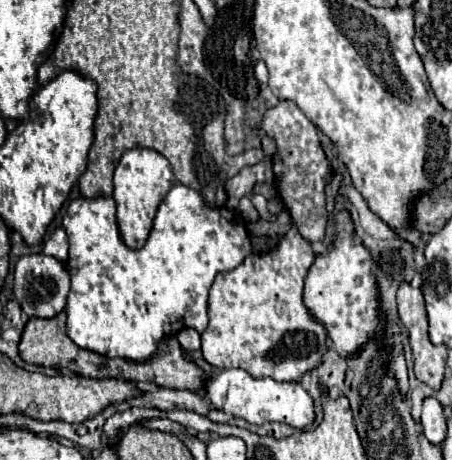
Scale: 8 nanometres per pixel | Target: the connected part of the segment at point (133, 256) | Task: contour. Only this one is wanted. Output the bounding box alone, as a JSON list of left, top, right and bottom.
[62,184,250,362]

